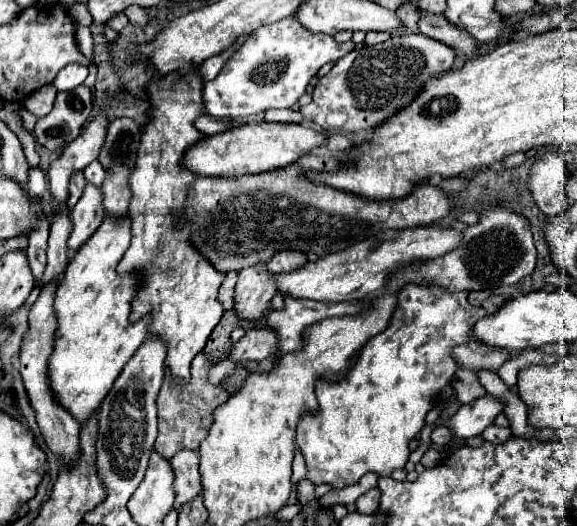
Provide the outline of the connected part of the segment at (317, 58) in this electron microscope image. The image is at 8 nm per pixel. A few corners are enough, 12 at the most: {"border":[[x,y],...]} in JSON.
{"border":[[293,16],[256,29],[204,85],[212,117],[294,107],[356,49]]}

